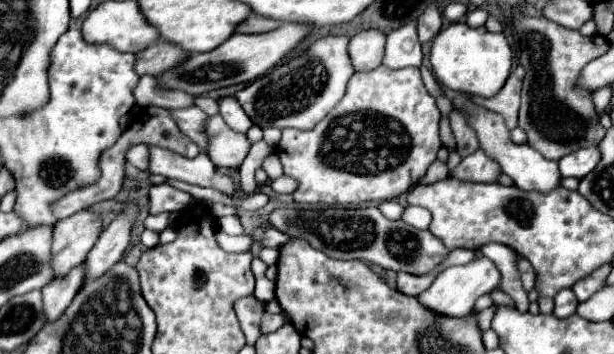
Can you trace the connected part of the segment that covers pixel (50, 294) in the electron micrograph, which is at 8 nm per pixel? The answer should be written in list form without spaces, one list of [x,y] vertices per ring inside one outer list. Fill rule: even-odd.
[[[83,263],[79,267],[73,267],[63,279],[55,279],[49,285],[45,285],[43,291],[43,305],[47,321],[55,321],[73,301],[75,293],[83,285]]]

